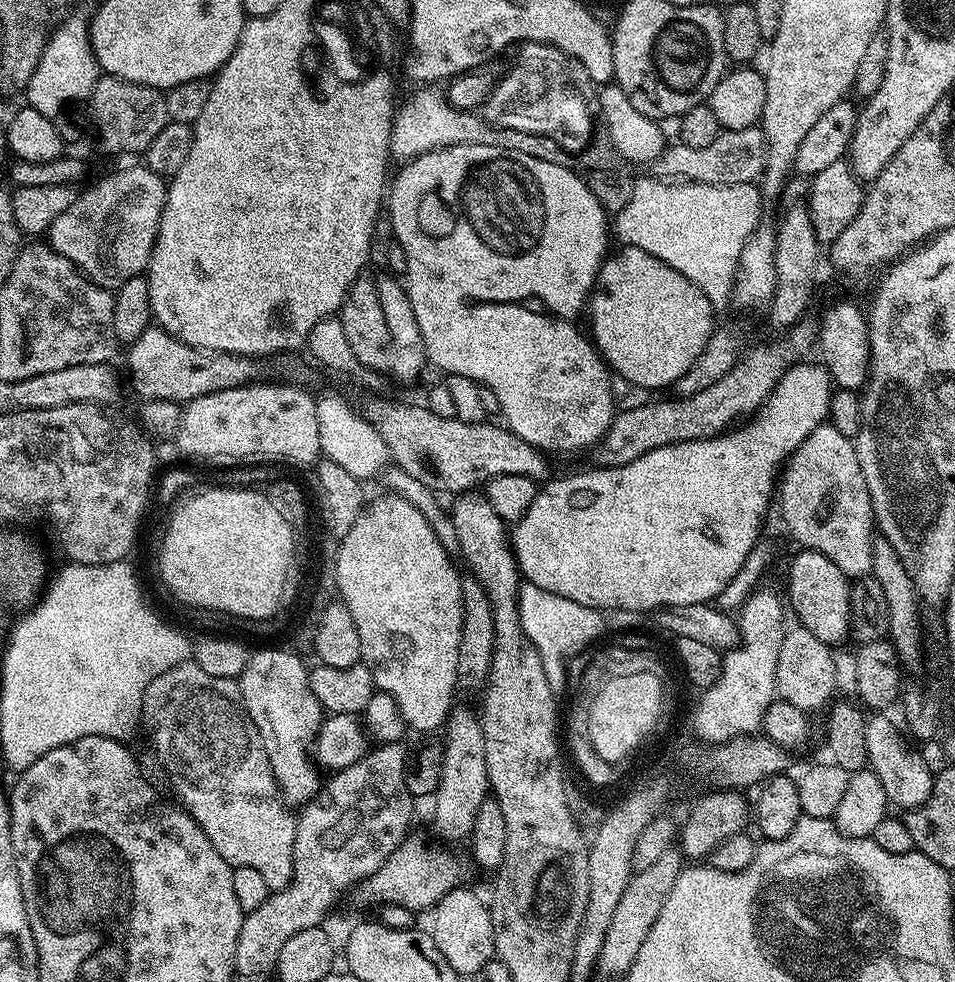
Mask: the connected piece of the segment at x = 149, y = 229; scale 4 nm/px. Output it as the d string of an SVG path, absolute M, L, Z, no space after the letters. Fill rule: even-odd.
M147 166L140 168L120 168L109 176L104 176L93 188L81 191L76 197L74 206L65 210L59 218L48 227L47 243L62 258L66 258L89 280L100 288L115 290L130 278L141 275L147 269L148 260L156 245L156 235L162 222L162 210L166 206L168 184L165 177L154 174Z

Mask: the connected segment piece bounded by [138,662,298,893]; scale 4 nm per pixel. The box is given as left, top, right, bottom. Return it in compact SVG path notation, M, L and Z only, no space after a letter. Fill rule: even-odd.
M195 662L179 664L166 670L166 674L158 674L158 678L154 678L154 682L150 682L150 686L146 686L144 695L140 697L138 712L139 715L144 715L144 724L152 731L152 740L156 743L157 750L160 751L160 756L164 759L164 764L168 767L173 782L180 787L180 792L184 795L183 807L196 819L198 826L206 834L206 838L210 838L214 850L218 850L220 857L226 863L231 864L233 868L250 866L250 870L258 870L258 874L262 874L262 878L266 878L269 893L286 887L292 881L292 871L294 870L294 840L298 816L286 803L281 793L280 784L276 781L270 758L266 754L266 746L262 742L262 734L258 734L258 726L254 726L254 722L250 718L250 714L246 710L246 702L242 702L239 683L230 677L215 677L206 674L206 671L202 670Z

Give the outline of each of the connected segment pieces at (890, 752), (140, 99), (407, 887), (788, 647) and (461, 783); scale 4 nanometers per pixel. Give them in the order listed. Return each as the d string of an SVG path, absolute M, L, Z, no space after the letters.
M872 714L868 716L868 729L866 730L866 750L868 763L872 771L882 778L882 786L886 790L889 801L896 804L900 810L919 808L930 798L934 774L926 766L919 747L908 745L909 737L901 728L888 717L888 714Z
M107 74L96 81L94 90L88 95L86 107L92 115L92 124L96 127L101 146L116 156L124 156L127 152L143 154L150 142L154 142L154 138L158 138L161 130L170 123L166 98L161 89Z
M405 838L390 854L380 869L357 884L354 897L360 904L379 906L383 903L406 906L413 910L435 909L436 904L451 888L457 887L464 876L464 864L454 853L440 850L424 840Z
M789 627L782 638L782 650L778 650L776 690L779 699L809 714L815 713L815 708L822 707L824 703L827 705L833 699L832 691L836 688L836 660L832 652L830 645L814 638L810 630Z
M453 707L443 729L442 739L442 778L434 793L436 805L432 808L432 816L436 819L436 832L442 839L467 841L474 830L482 802L490 796L486 770L486 738L482 734L480 716L468 708Z

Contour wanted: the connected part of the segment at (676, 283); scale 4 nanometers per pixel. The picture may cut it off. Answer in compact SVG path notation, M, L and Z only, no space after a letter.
M625 246L619 250L621 252L613 251L600 265L600 273L596 275L596 283L590 293L590 339L595 344L596 351L604 357L604 363L617 377L620 375L622 379L629 380L640 388L671 389L676 380L682 378L682 374L686 374L690 366L694 366L698 354L702 354L704 347L708 345L708 339L714 331L713 306L694 282L653 254Z

